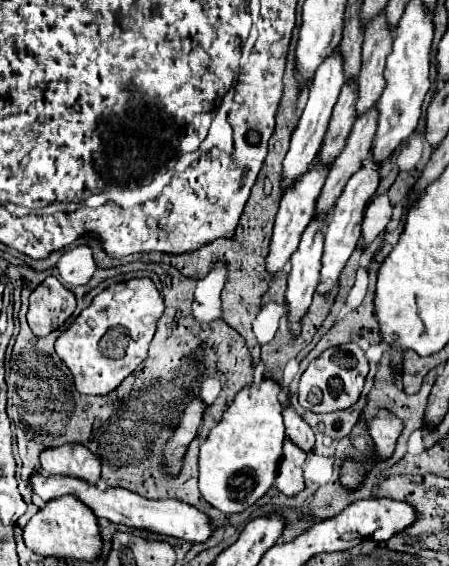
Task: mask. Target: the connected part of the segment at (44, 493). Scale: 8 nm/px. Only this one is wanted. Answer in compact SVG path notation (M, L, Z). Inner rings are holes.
M33 475L31 477L31 483L33 483L33 491L43 499L43 501L51 501L51 499L57 499L57 497L63 497L63 495L73 495L75 497L75 483L79 483L81 479L43 479L41 475Z

